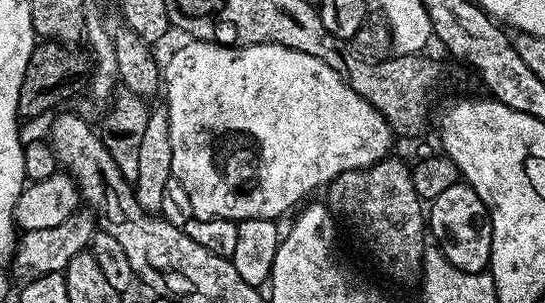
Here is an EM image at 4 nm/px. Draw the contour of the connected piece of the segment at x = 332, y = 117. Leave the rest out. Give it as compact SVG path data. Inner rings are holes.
M195 39L186 43L190 44L176 49L171 54L170 61L164 64L164 96L166 92L164 107L168 114L168 126L172 134L172 170L180 186L188 190L188 198L192 198L195 220L211 220L212 218L224 218L235 222L252 218L278 220L293 204L301 205L307 199L305 196L313 188L325 189L330 181L340 174L357 168L371 168L379 160L385 160L391 155L392 133L389 122L364 98L360 98L360 94L356 94L356 90L352 90L344 77L336 74L336 70L332 70L332 66L320 62L320 58L312 58L312 54L304 54L300 50L292 50L288 46L271 43L227 46L209 40Z

